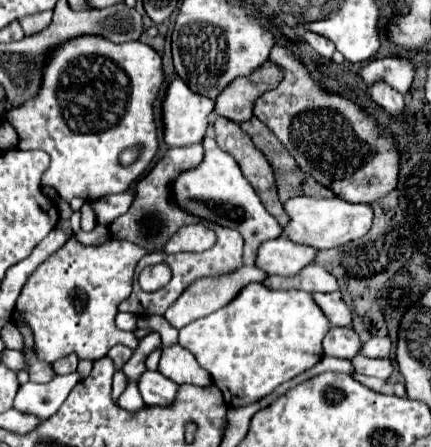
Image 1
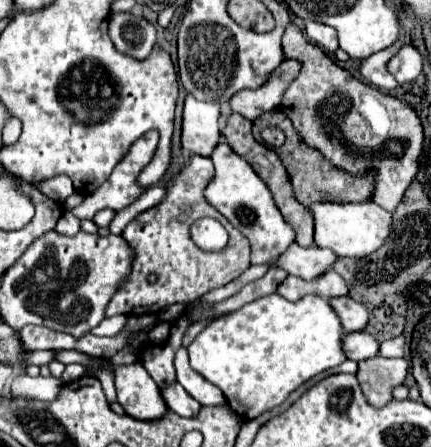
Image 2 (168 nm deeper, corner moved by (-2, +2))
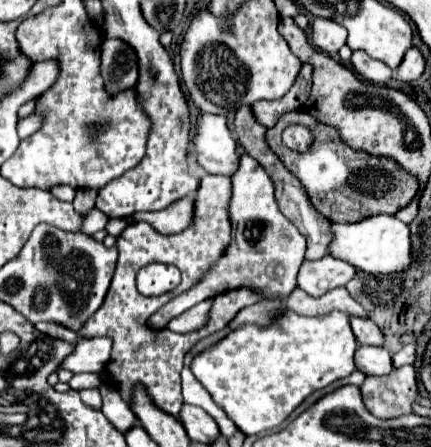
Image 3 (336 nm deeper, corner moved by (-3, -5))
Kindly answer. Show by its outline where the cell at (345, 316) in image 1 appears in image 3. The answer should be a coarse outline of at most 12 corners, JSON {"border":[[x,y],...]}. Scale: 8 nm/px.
{"border":[[350,317],[350,327],[360,345],[380,347],[382,331],[370,319]]}

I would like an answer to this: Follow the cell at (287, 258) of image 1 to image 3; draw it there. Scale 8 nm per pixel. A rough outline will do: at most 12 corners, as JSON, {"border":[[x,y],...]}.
{"border":[[326,255],[302,263],[298,287],[312,297],[346,285],[352,265]]}

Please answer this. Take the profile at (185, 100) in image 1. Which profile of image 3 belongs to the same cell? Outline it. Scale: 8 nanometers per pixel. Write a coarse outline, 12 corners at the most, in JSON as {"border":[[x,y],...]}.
{"border":[[200,113],[194,129],[198,163],[214,175],[238,167],[224,115]]}

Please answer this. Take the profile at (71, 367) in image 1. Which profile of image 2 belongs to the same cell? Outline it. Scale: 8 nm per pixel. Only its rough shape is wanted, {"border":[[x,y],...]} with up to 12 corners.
{"border":[[67,364],[65,382],[73,382],[85,374],[81,364]]}

